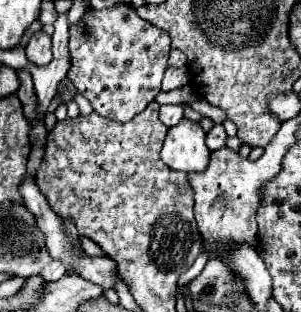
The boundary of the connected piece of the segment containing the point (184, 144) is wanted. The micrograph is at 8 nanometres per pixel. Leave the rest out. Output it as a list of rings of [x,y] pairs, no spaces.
[[[182,120],[176,128],[168,130],[160,158],[170,170],[178,172],[204,172],[208,168],[210,150],[204,142],[204,130],[198,122]]]

